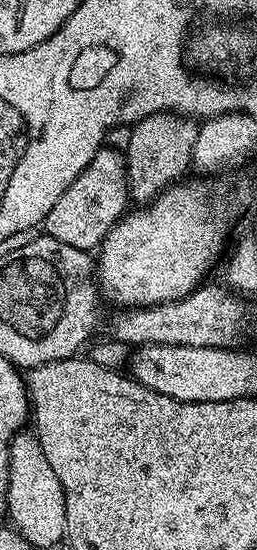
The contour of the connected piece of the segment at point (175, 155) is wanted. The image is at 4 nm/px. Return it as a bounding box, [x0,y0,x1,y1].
[125,112,199,204]

